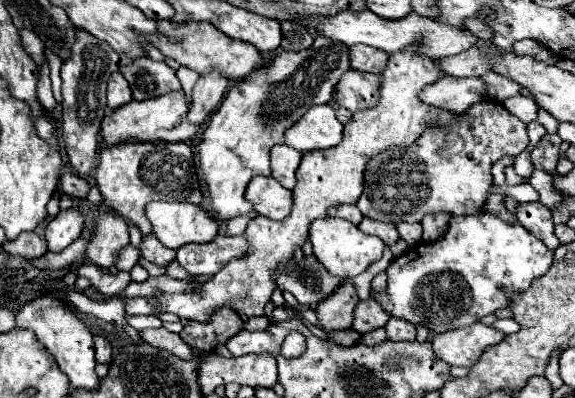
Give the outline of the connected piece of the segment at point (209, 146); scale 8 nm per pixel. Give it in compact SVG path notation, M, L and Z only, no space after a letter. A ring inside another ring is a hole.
M317 37L313 45L305 51L281 51L267 67L265 71L255 71L247 79L235 83L227 97L223 99L221 107L217 113L211 117L207 129L203 131L203 139L197 147L199 151L199 163L201 171L207 181L209 189L209 199L211 199L211 213L217 215L217 219L227 221L239 215L249 215L253 213L253 203L245 199L245 189L249 181L255 175L271 175L271 147L285 143L285 131L293 127L309 111L313 103L329 103L333 97L333 89L339 81L339 77L349 69L349 55L347 55L347 45L331 41L327 37Z

